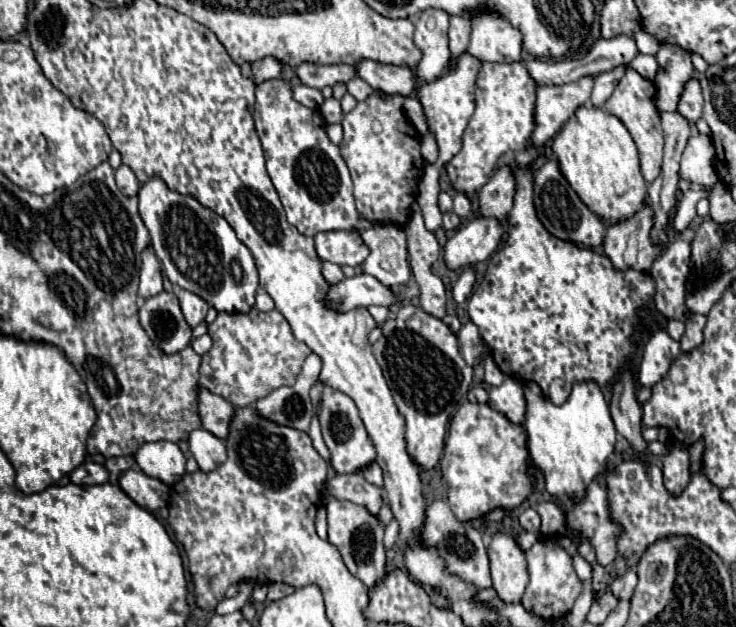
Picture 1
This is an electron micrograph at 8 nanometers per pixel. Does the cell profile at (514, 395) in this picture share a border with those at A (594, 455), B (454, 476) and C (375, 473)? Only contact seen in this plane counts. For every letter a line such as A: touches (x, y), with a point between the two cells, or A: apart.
A: touches (524, 401)
B: touches (504, 414)
C: apart

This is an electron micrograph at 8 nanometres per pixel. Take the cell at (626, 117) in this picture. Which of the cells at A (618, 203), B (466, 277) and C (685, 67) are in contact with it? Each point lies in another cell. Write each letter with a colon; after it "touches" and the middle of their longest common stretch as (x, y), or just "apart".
A: touches (632, 139)
B: apart
C: touches (655, 97)

